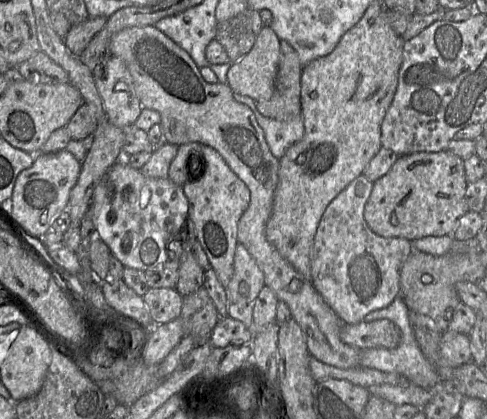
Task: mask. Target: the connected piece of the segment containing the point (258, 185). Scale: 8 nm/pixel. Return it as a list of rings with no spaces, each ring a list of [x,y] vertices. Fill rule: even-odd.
[[[155,25],[135,26],[119,31],[111,39],[110,50],[112,56],[120,58],[130,72],[142,107],[155,110],[160,114],[163,142],[176,146],[197,142],[212,147],[249,188],[250,203],[238,222],[238,243],[243,244],[257,261],[264,273],[265,285],[273,290],[279,301],[282,300],[288,304],[292,318],[300,325],[306,337],[310,355],[320,362],[340,369],[358,367],[362,351],[342,341],[340,332],[343,323],[336,312],[318,293],[312,281],[300,274],[266,238],[265,229],[272,212],[278,185],[280,160],[271,153],[264,132],[252,110],[235,100],[234,92],[227,83],[206,82],[191,56]]]

